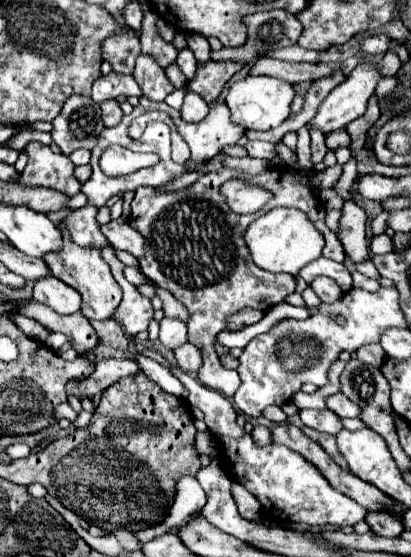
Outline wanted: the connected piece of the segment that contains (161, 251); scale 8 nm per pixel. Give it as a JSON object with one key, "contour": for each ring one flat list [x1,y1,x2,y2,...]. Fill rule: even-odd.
{"contour":[[218,169,208,171,194,185,182,191,156,195,154,189,148,189,148,193,136,193,132,201,132,215,128,217,128,223,146,239,144,255,138,259,140,271,144,271,144,275,148,275,158,287,170,291,190,313,186,323,188,341,202,351,202,369,216,369,216,351,212,343,214,337,224,329,224,321,228,315,240,311,242,307,268,311,276,303,282,303,286,295,294,293,296,289,296,281,292,279,292,275,274,275,264,269,258,269,250,261,250,253,242,237,252,217,242,217,234,213,226,205,226,199,222,199,224,195,220,193,220,187,230,179,242,179,242,175,238,175,232,169]]}

